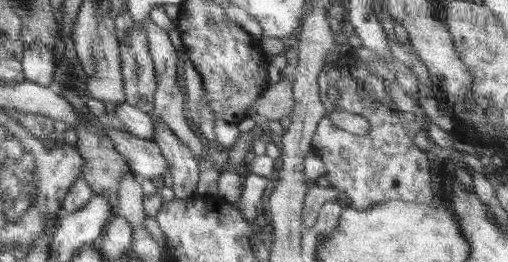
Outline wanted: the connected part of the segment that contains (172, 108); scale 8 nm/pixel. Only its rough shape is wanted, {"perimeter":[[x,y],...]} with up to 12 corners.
{"perimeter":[[145,19],[157,82],[152,115],[192,149],[207,144],[189,126],[177,85],[178,56],[168,31]]}

